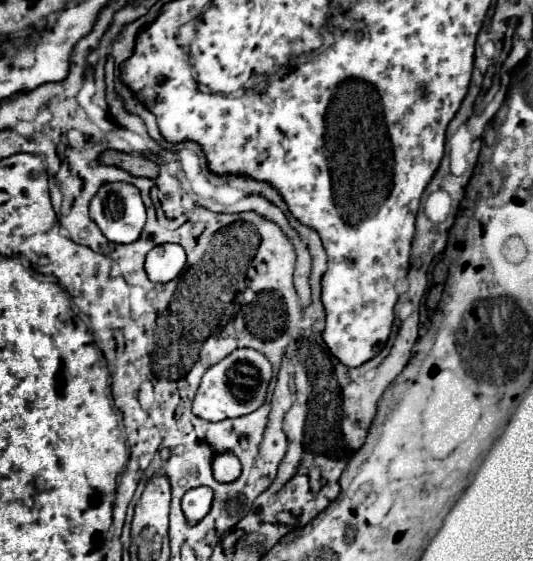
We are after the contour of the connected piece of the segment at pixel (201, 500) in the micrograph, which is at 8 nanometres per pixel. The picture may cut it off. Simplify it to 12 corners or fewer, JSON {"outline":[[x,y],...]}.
{"outline":[[207,486],[183,496],[187,522],[199,524],[211,510],[213,490]]}

